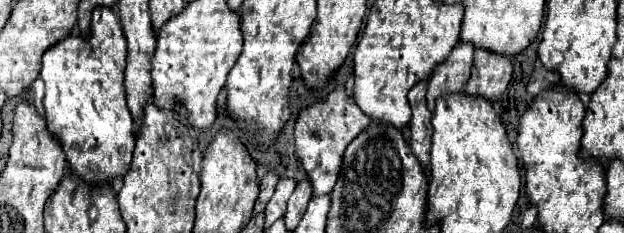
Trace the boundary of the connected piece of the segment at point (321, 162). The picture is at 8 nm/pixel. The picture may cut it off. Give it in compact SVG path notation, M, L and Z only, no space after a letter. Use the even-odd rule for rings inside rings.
M333 76L329 78L329 82L333 84L333 90L325 98L299 110L299 116L295 120L295 130L293 130L295 150L313 182L313 194L331 192L339 176L339 168L347 144L351 144L351 140L359 136L363 128L367 128L371 122L371 118L365 112L361 112L361 108L355 104L355 98L351 92L347 92L345 84L335 84ZM311 132L317 132L319 138L311 136Z

